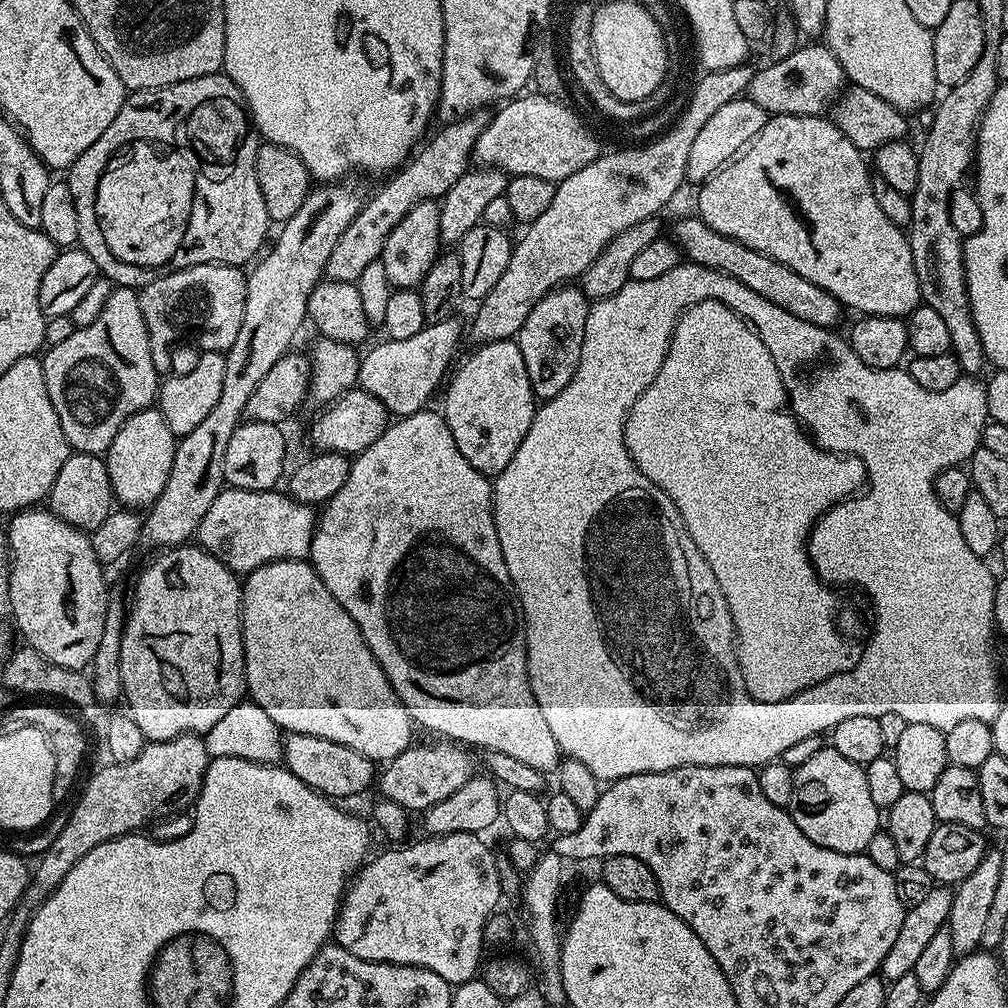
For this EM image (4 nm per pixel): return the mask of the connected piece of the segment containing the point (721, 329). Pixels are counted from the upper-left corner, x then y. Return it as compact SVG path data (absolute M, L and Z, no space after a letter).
M703 300L692 307L684 309L684 313L680 315L680 320L676 324L676 328L672 332L672 341L668 347L666 358L662 362L662 366L658 370L658 374L654 378L654 382L650 382L650 386L646 386L643 394L634 402L634 406L628 411L628 417L624 423L624 441L628 447L628 452L632 456L632 461L638 466L638 470L642 470L642 474L646 474L646 478L650 478L650 482L654 482L654 486L658 486L670 498L670 502L674 502L674 506L678 510L678 514L684 520L684 528L688 531L688 536L693 544L698 546L698 550L702 554L702 558L706 558L706 562L710 562L710 570L714 570L714 578L718 578L718 586L722 586L722 594L726 598L726 606L732 615L732 627L736 634L736 660L740 664L740 673L742 674L742 682L746 686L746 690L750 695L762 702L782 702L788 700L792 696L797 696L802 690L812 688L816 684L821 684L823 680L830 680L840 675L841 672L849 672L857 662L862 658L866 647L866 632L860 629L860 620L856 617L856 612L839 596L839 591L833 590L829 585L817 576L811 560L808 558L808 536L812 533L812 527L816 525L824 513L828 512L835 504L841 504L843 500L849 499L861 491L866 484L866 473L864 463L857 456L851 454L841 454L836 450L829 450L820 447L811 435L802 427L799 420L792 415L791 411L783 410L780 412L780 407L783 409L786 404L786 393L784 391L784 383L778 374L778 366L774 362L774 358L770 358L770 350L766 350L766 342L762 342L762 338L758 338L756 331L744 321L741 316L734 310L730 310L730 306L726 306L717 300Z

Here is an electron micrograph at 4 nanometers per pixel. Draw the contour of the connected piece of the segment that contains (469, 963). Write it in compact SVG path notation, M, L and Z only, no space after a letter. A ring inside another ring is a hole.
M446 832L423 839L417 844L392 846L389 852L373 855L351 877L336 914L334 940L350 950L354 958L383 964L409 964L438 974L449 986L464 984L473 979L481 967L480 951L486 948L484 926L501 907L497 857L492 856L475 832Z

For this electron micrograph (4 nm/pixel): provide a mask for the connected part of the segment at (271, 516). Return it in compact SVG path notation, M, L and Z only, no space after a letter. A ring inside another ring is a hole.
M225 487L218 494L218 498L214 498L210 510L206 510L203 515L194 540L199 547L220 559L231 572L247 574L275 560L305 559L312 550L312 535L316 532L317 519L317 513L309 505L292 499L287 491L255 492Z

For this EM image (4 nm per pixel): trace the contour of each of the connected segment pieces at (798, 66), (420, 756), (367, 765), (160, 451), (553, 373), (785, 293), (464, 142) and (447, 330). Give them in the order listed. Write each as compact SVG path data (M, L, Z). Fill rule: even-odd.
M827 43L805 44L796 47L786 58L773 59L765 68L757 67L748 83L747 99L762 106L762 110L772 116L821 115L825 111L823 108L827 106L828 99L830 104L833 97L845 87L846 77L838 58L828 48Z
M436 742L440 744L413 743L402 754L398 754L393 760L387 761L388 768L379 773L378 788L387 799L393 800L398 806L402 806L409 813L423 814L428 809L440 804L454 790L458 790L470 782L477 775L476 760L473 753L467 747L456 742ZM469 752L469 753L468 753Z
M287 733L282 740L282 764L289 772L293 772L306 786L320 792L337 802L344 802L347 796L356 796L368 787L373 787L378 776L377 765L369 756L358 750L350 750L350 746L342 746L338 742L330 742L326 738L314 738L310 734Z
M149 406L126 418L106 453L113 497L119 503L121 500L125 509L147 509L158 498L158 494L162 494L166 478L170 478L170 466L174 466L177 443L178 438L164 421L159 407Z
M579 287L553 288L538 301L534 310L530 310L526 322L520 327L518 343L526 362L532 394L537 401L543 402L562 394L570 384L570 378L574 378L578 358L582 354L589 307L590 301Z
M691 215L678 221L670 233L676 247L691 263L716 268L719 272L730 274L730 278L738 278L742 286L750 286L750 290L762 294L766 302L782 306L786 314L794 314L794 318L802 318L802 322L830 329L837 327L842 305L829 292L822 290L822 286L814 286L814 282L794 274L790 266L782 266L782 262L774 262L774 258L764 256L758 250L750 250L750 246L742 246L742 242L718 234L710 226L706 226L706 222L701 220L699 215Z
M469 114L445 123L444 129L432 141L429 139L403 167L391 173L385 179L388 181L373 196L371 193L370 199L360 209L360 213L352 219L350 226L346 226L342 238L338 238L338 246L330 250L330 258L324 267L324 276L327 279L355 282L358 274L362 274L362 270L366 270L370 262L380 259L382 246L390 230L394 230L394 226L418 202L439 201L448 193L450 186L454 186L454 182L458 182L458 178L462 178L464 173L469 171L468 159L470 161L473 159L480 131L484 129L486 123L485 117L482 117L480 114Z
M453 318L437 324L428 322L410 338L385 339L384 344L374 345L368 353L360 356L359 387L374 394L374 398L378 398L378 402L382 402L393 417L409 416L421 411L427 405L424 403L435 394L440 379L441 384L445 379L449 371L448 363L460 344L458 320Z

